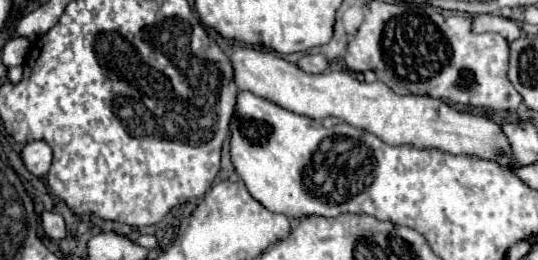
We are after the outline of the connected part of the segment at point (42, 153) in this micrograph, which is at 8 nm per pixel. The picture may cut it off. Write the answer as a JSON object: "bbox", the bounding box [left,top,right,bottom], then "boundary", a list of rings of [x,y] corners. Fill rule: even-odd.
{"bbox":[21,141,53,177],"boundary":[[[45,141],[27,143],[23,147],[23,151],[21,151],[21,159],[23,159],[25,167],[37,177],[41,177],[41,175],[45,175],[49,171],[51,157],[53,157],[53,151]]]}

